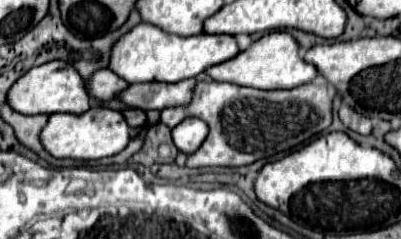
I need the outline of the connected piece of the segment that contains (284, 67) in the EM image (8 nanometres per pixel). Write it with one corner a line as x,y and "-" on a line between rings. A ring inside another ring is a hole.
284,31
266,33
264,37
254,41
248,49
240,51
236,57
232,57
232,59
220,63
220,65
212,65
210,69
206,69
206,73
214,81
226,81
226,83
234,83
234,85
268,89
268,91
270,89
298,87
302,83
312,81
318,75
316,67
304,63
304,59
298,55
296,39
292,35
288,35
288,33
284,33

